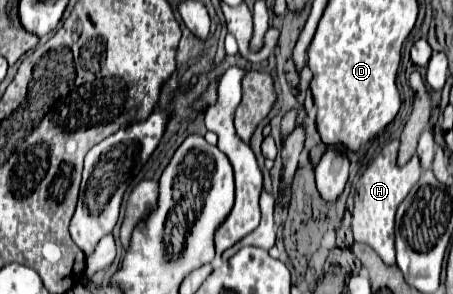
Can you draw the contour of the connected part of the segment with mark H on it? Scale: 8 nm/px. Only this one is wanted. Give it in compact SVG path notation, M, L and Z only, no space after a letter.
M399 142L387 144L381 154L369 164L365 174L357 182L355 194L355 208L353 208L353 236L355 242L363 242L371 246L385 264L395 264L395 210L415 186L421 176L419 158L413 156L403 168L397 166L397 148Z

